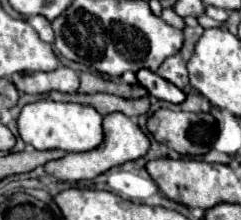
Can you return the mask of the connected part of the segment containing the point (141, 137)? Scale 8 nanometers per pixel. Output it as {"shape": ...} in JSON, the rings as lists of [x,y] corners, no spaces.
{"shape":[[[107,114],[103,118],[103,142],[89,150],[89,152],[81,152],[81,154],[65,154],[59,160],[47,162],[45,164],[45,172],[53,174],[57,180],[63,182],[77,182],[77,180],[91,180],[103,172],[107,172],[113,166],[121,166],[129,160],[137,160],[141,156],[145,156],[149,150],[149,138],[141,132],[141,128],[127,118],[125,114]]]}

